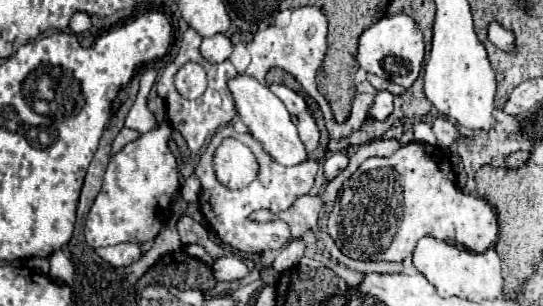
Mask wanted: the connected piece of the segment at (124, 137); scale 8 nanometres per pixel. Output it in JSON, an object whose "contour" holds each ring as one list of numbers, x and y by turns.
{"contour":[[122,128,122,130,120,130,120,134,116,136,114,144,112,144,112,154,118,154,126,144,130,144,130,142,138,140,138,136,140,136,140,132,130,130,130,128]]}

